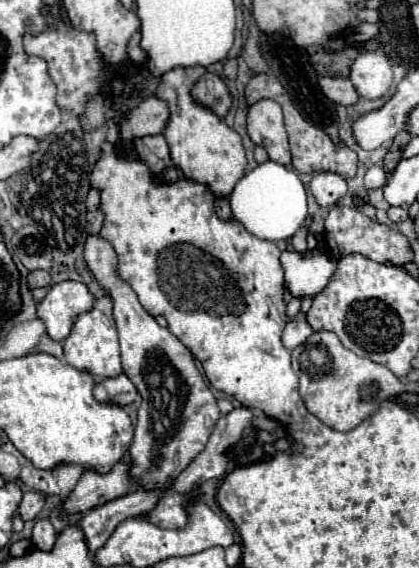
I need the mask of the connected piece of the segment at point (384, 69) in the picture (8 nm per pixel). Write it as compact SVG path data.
M364 52L360 54L350 72L350 80L356 86L358 94L376 100L388 94L390 84L392 84L394 72L388 62L388 58L382 52Z

